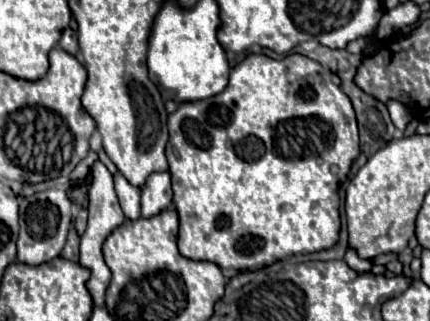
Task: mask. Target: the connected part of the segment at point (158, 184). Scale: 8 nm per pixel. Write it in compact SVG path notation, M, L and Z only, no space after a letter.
M155 171L141 187L141 215L153 217L171 207L171 175L169 171Z

